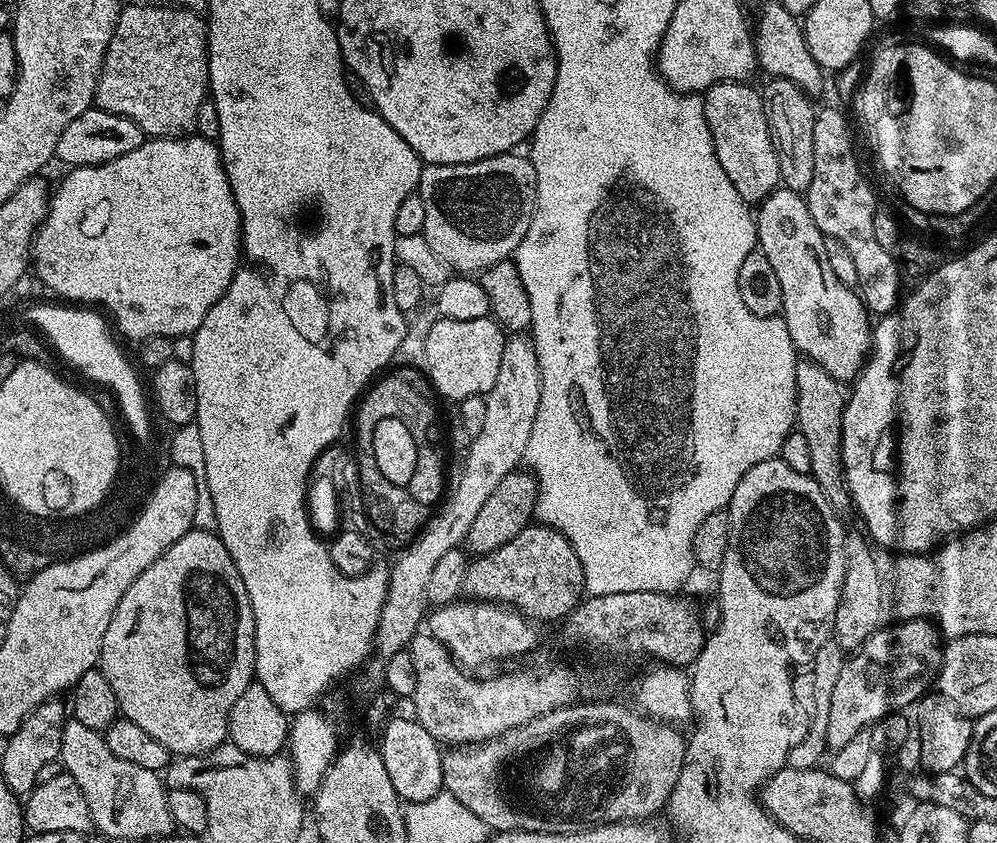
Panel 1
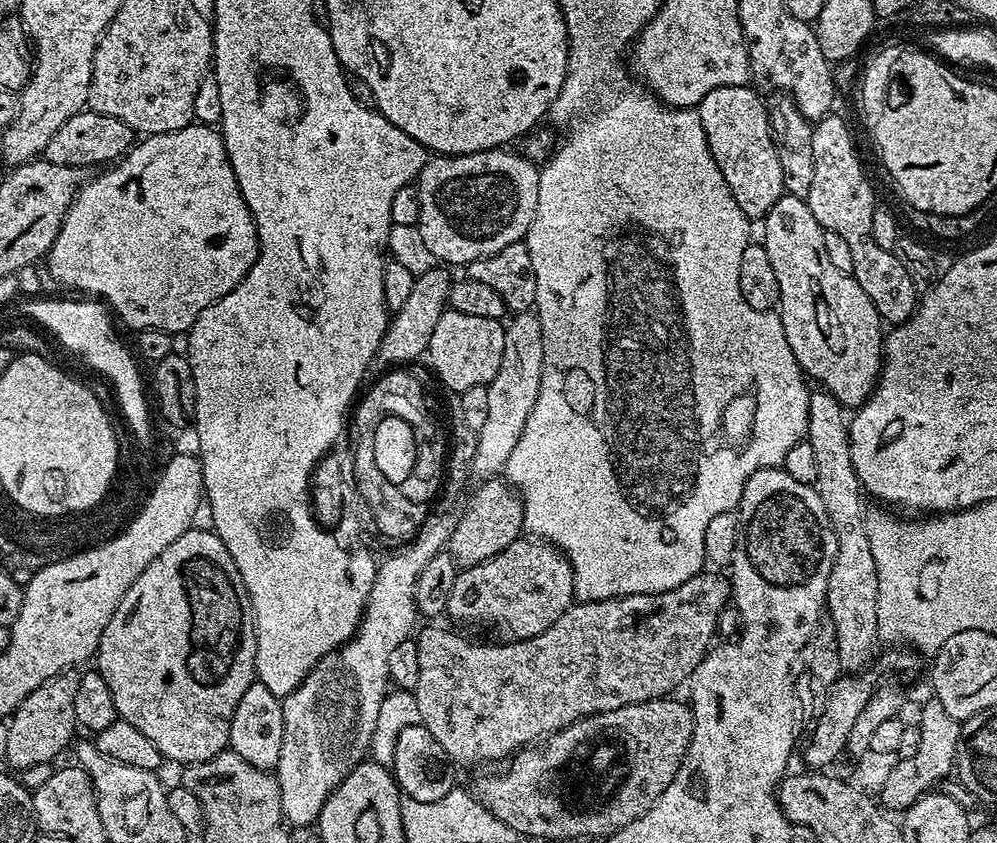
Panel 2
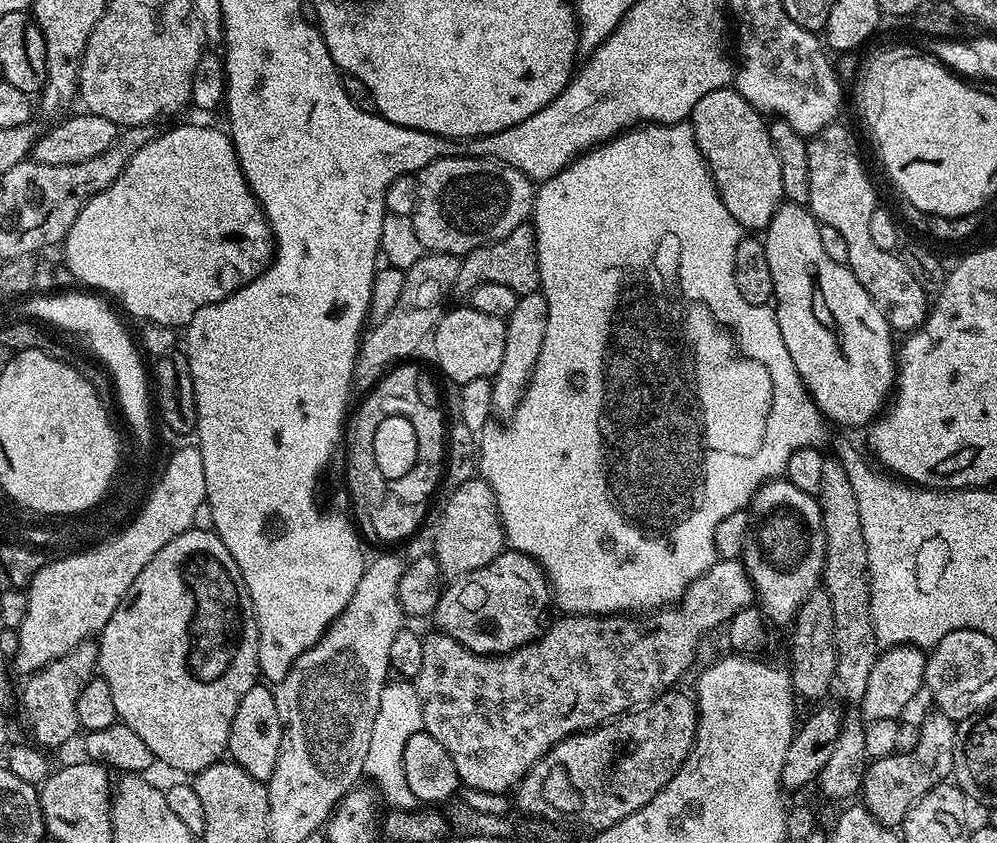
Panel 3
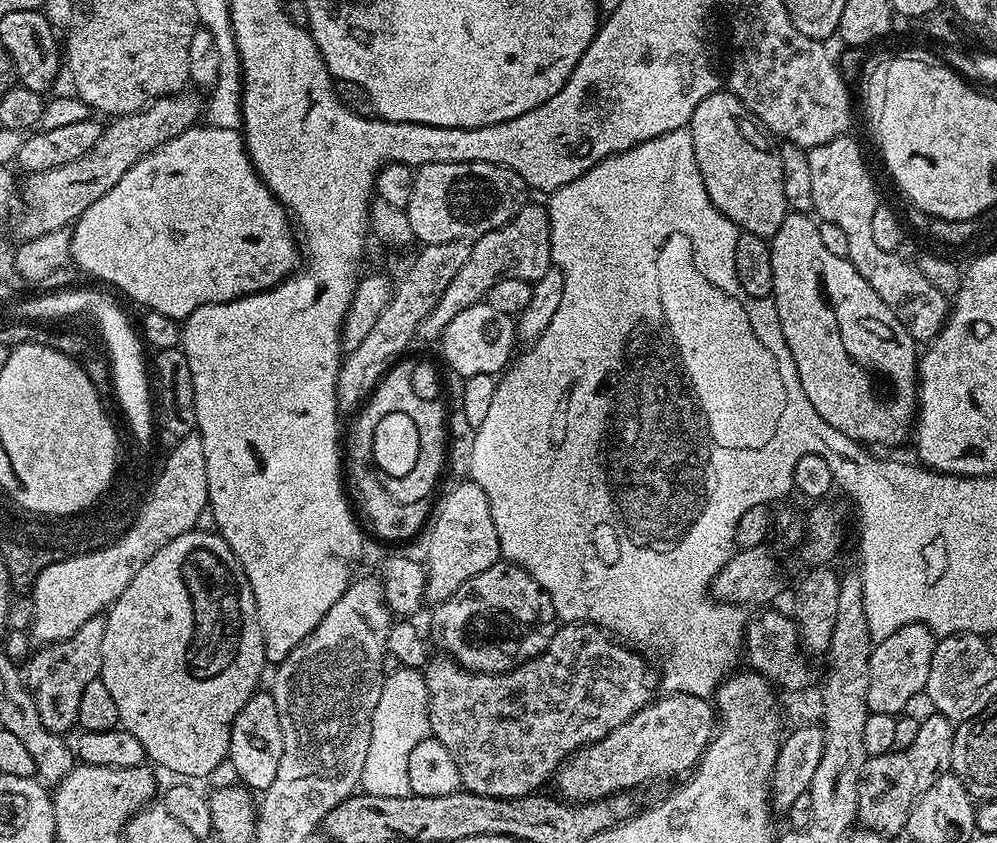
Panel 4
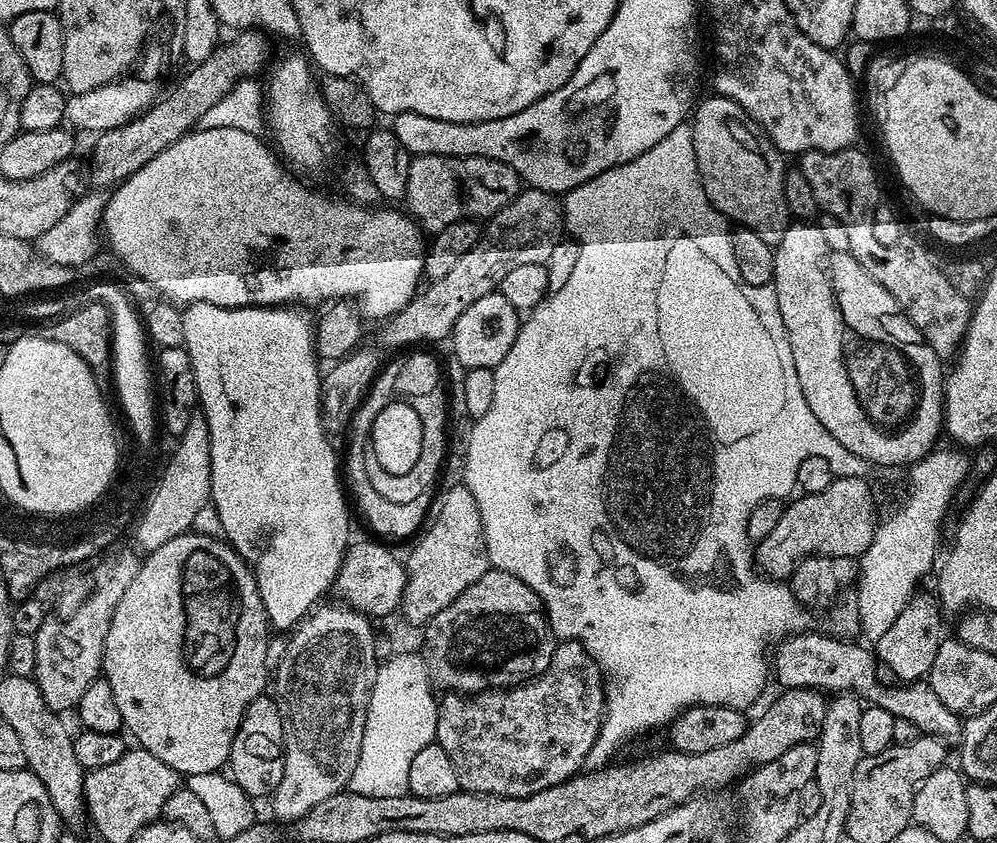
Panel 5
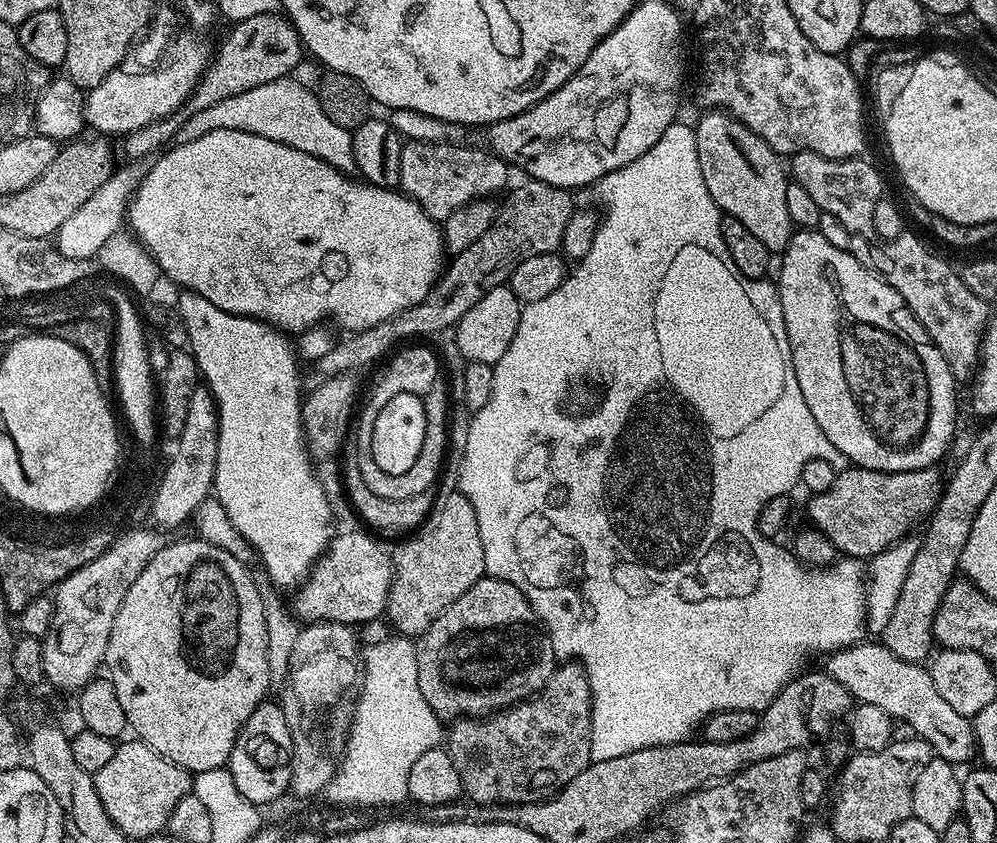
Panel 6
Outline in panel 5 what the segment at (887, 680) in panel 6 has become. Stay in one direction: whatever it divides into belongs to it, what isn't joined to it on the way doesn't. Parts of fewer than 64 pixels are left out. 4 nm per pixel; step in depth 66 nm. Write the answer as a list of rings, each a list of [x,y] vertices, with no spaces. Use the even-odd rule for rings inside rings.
[[[800,630],[794,632],[794,635],[784,639],[776,648],[776,653],[771,653],[770,656],[770,668],[776,671],[776,680],[780,683],[780,686],[784,688],[815,688],[817,690],[823,690],[828,694],[848,694],[855,693],[857,697],[863,698],[865,701],[871,702],[873,704],[877,704],[878,706],[882,706],[886,710],[890,710],[890,714],[894,714],[896,718],[906,718],[907,721],[914,722],[915,726],[918,726],[921,730],[921,733],[927,734],[929,736],[937,736],[940,741],[945,744],[945,746],[956,746],[959,745],[960,739],[962,738],[962,730],[964,729],[961,717],[957,716],[956,713],[952,712],[946,706],[942,706],[942,700],[938,698],[938,694],[934,694],[934,690],[928,685],[926,682],[908,682],[903,686],[896,686],[900,688],[887,688],[884,684],[879,684],[876,681],[876,668],[878,669],[878,661],[874,655],[873,649],[871,647],[865,646],[863,643],[854,644],[852,642],[844,642],[842,640],[838,640],[836,638],[828,638],[822,634],[816,634],[812,632],[813,630]]]

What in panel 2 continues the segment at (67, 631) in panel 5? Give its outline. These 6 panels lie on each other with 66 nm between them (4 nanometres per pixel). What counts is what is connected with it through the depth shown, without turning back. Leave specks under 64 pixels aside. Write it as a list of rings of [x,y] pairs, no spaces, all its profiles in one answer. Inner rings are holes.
[[[61,674],[50,678],[42,686],[38,686],[38,690],[31,692],[21,702],[7,721],[6,754],[3,759],[9,764],[9,766],[7,765],[9,769],[17,768],[17,770],[23,770],[38,764],[52,764],[55,761],[55,756],[60,756],[67,750],[68,743],[70,743],[70,748],[70,745],[73,743],[72,735],[78,732],[78,725],[74,718],[74,697],[76,697],[77,691],[77,677],[75,675],[72,676],[72,674]]]

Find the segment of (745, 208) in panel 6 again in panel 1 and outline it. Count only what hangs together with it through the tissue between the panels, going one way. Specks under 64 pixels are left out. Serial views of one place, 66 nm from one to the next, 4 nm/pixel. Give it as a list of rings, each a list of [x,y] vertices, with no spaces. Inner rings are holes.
[[[729,82],[727,84],[716,84],[713,88],[708,89],[703,93],[702,99],[704,101],[704,113],[706,114],[706,122],[712,131],[714,138],[714,150],[718,154],[718,162],[722,162],[722,170],[726,170],[726,175],[730,177],[730,182],[734,182],[734,190],[738,190],[738,194],[742,194],[742,198],[749,206],[759,205],[761,200],[767,198],[772,191],[781,187],[780,171],[778,170],[778,154],[774,150],[774,142],[770,138],[770,130],[768,129],[768,119],[766,118],[766,110],[764,103],[760,97],[760,92],[757,89],[752,89],[753,85],[748,82]]]

